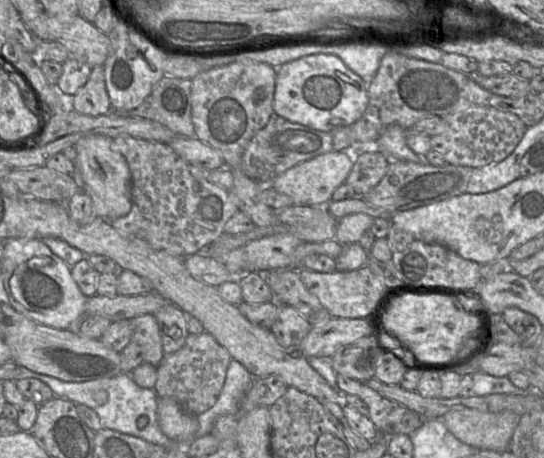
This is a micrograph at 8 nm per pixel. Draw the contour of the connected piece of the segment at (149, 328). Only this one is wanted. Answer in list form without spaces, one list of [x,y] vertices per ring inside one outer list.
[[[144,314],[130,321],[133,330],[130,342],[134,342],[141,347],[144,362],[157,367],[162,361],[164,353],[155,316]]]

